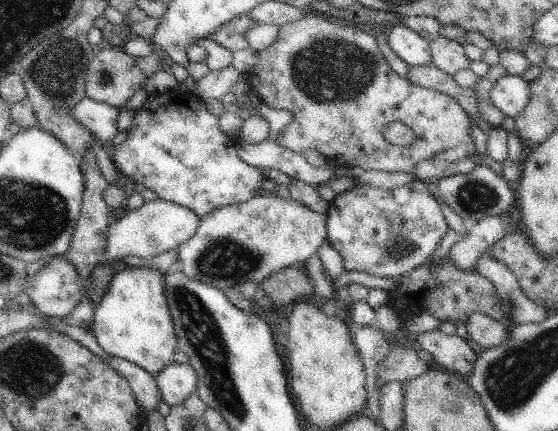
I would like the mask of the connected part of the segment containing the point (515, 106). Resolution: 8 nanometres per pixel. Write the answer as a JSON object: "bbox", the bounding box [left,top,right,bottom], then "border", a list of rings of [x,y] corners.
{"bbox":[491,74,531,119],"border":[[[508,74],[500,78],[491,89],[492,103],[505,117],[516,119],[528,105],[531,96],[530,83],[521,76]]]}

